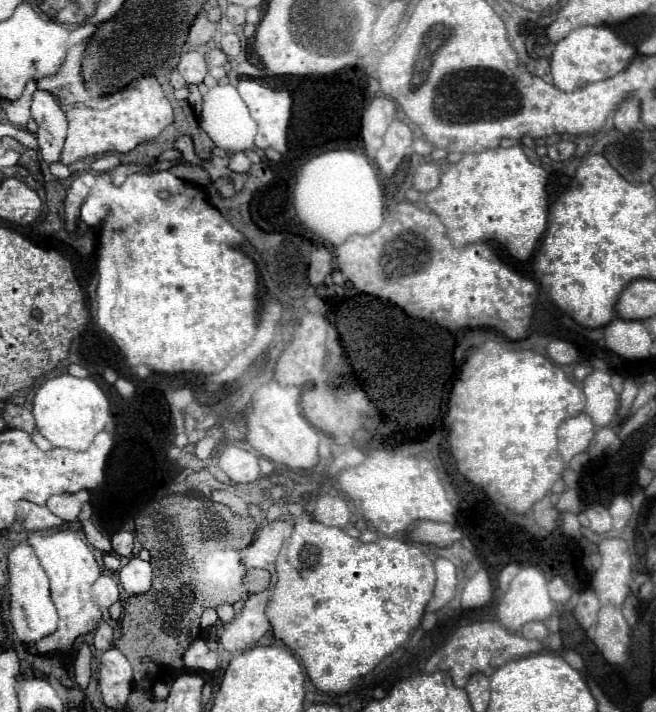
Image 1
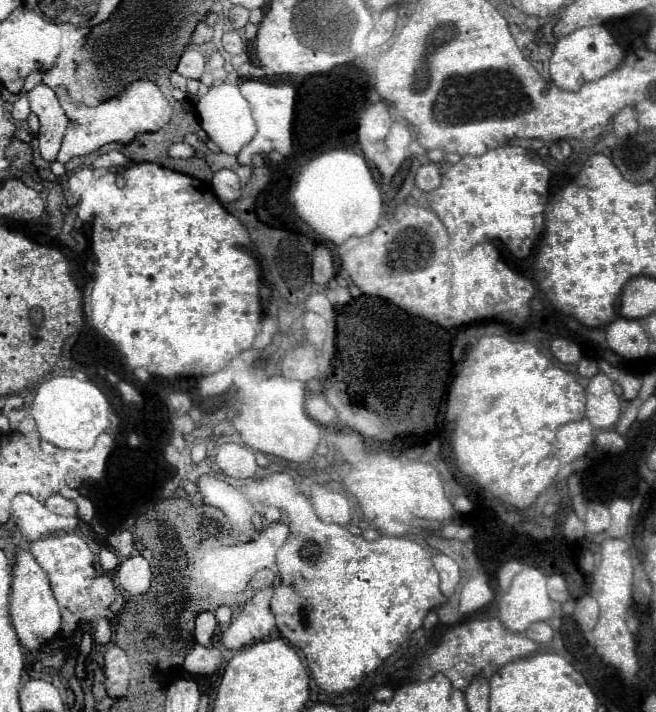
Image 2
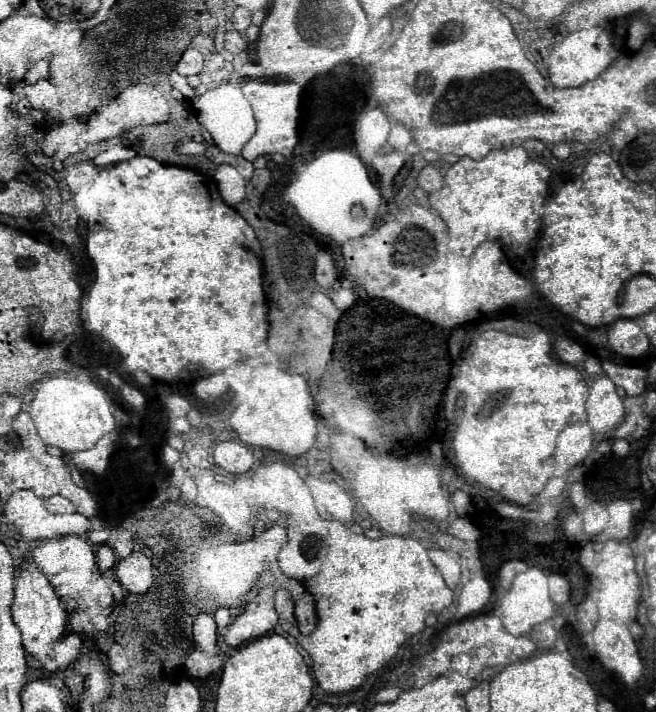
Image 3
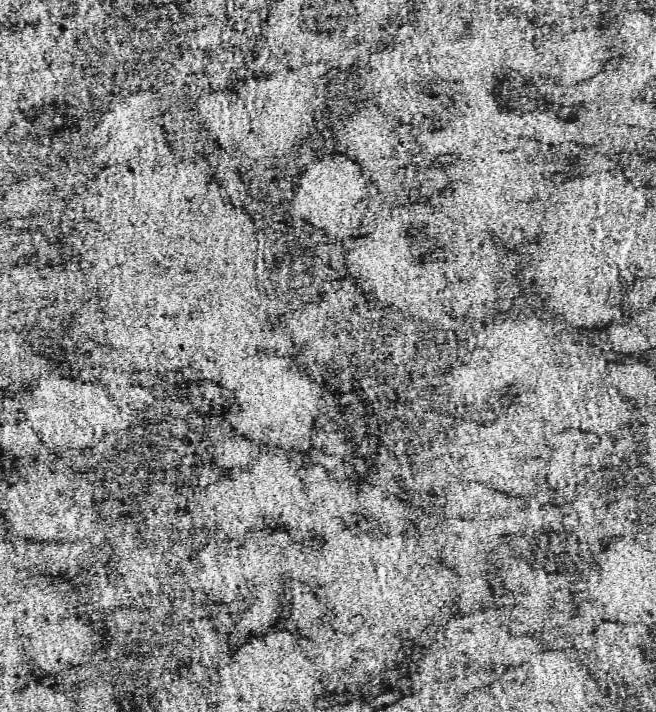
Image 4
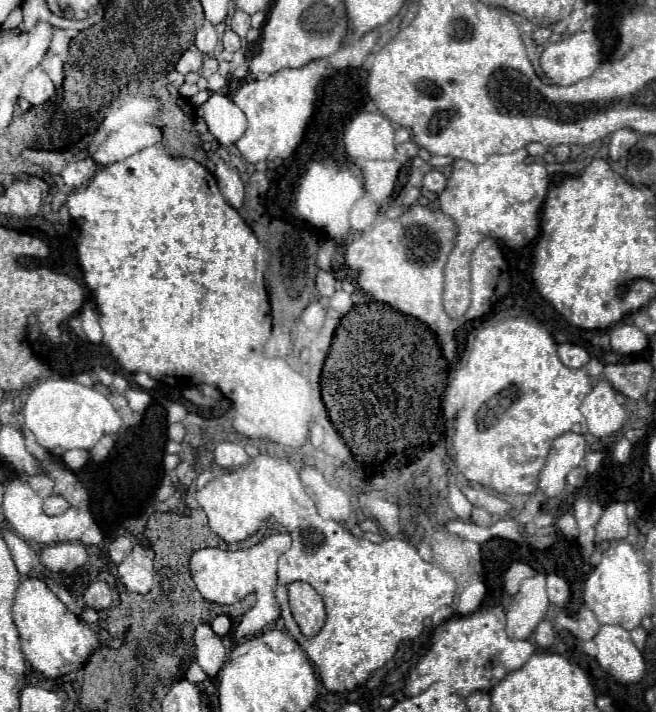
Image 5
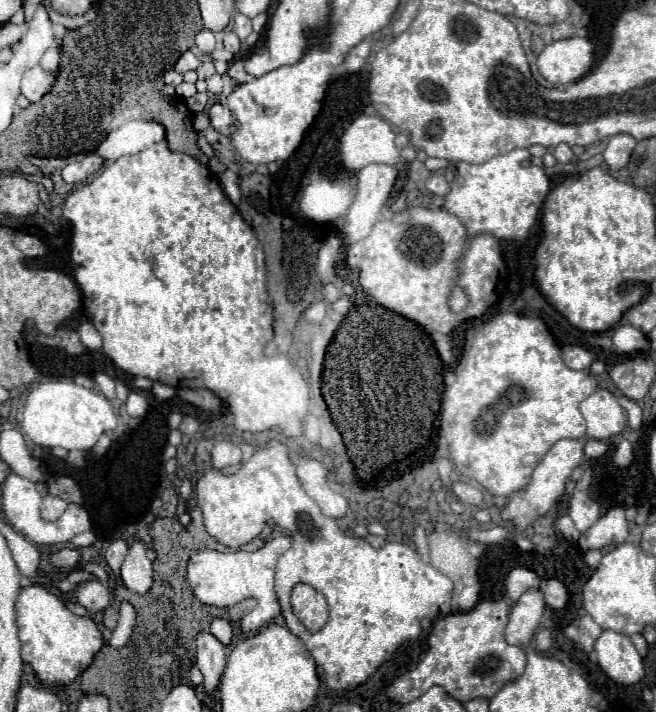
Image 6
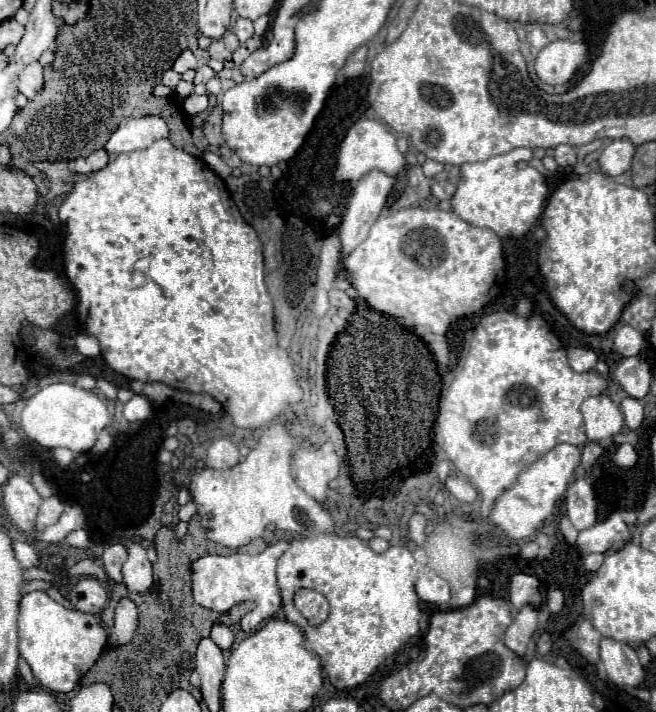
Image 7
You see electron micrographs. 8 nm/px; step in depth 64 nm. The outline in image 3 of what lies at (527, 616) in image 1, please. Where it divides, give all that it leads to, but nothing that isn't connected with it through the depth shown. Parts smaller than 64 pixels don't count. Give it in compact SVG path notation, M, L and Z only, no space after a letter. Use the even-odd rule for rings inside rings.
M536 566L518 574L512 588L500 598L500 614L510 634L524 634L532 626L550 620L554 602L548 592L548 576Z

